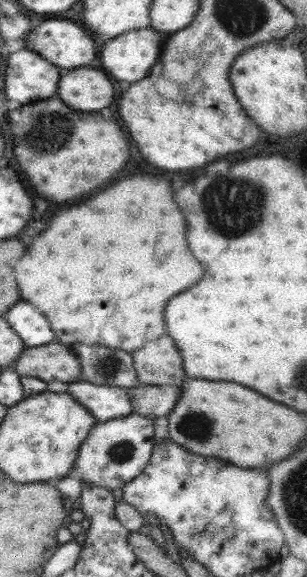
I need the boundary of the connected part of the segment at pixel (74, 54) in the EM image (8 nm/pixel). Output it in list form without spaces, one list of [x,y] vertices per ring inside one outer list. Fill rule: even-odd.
[[[45,20],[34,24],[24,36],[24,46],[49,64],[71,70],[95,58],[93,40],[83,28],[67,20]]]

